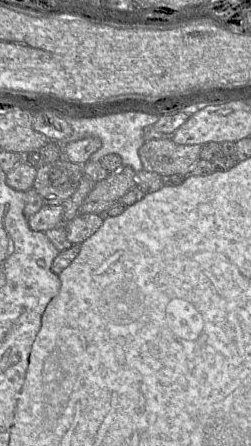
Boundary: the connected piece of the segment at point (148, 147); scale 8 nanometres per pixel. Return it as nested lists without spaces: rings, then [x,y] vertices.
[[[170,136],[145,141],[139,149],[143,169],[161,175],[185,174],[201,159],[202,145],[181,145]]]

